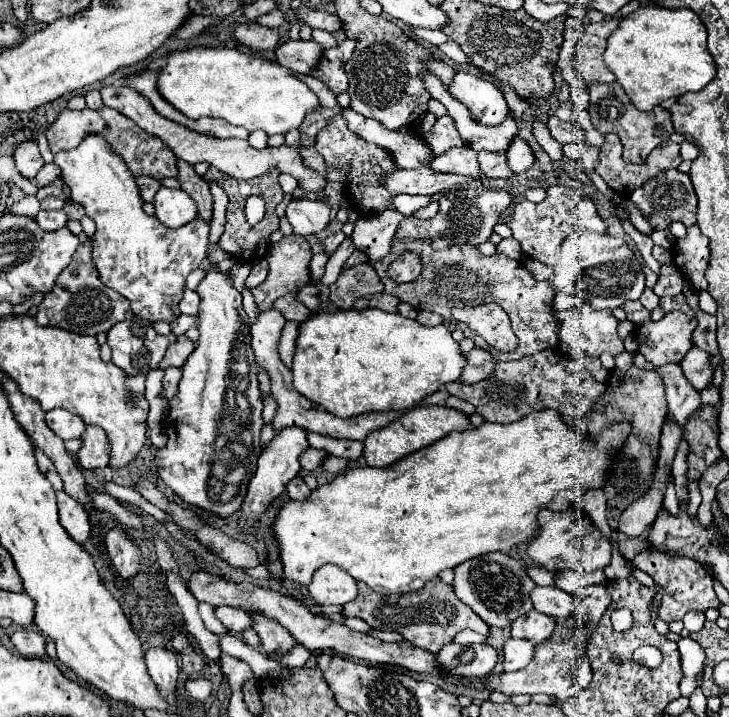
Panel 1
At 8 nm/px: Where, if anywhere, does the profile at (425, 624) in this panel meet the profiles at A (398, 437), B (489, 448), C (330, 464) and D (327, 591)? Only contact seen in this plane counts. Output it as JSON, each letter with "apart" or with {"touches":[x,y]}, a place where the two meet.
{"A":"apart","B":{"touches":[394,593]},"C":"apart","D":{"touches":[355,595]}}

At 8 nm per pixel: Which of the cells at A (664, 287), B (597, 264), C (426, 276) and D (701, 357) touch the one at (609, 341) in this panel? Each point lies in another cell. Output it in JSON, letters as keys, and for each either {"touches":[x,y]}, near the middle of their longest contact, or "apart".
{"A":"apart","B":{"touches":[596,308]},"C":{"touches":[558,326]},"D":"apart"}

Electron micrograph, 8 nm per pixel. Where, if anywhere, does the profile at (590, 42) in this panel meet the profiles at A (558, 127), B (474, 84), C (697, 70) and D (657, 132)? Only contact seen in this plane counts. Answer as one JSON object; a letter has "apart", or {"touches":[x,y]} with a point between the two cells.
{"A":"apart","B":"apart","C":{"touches":[605,51]},"D":{"touches":[601,82]}}

